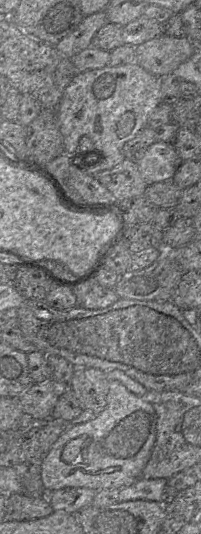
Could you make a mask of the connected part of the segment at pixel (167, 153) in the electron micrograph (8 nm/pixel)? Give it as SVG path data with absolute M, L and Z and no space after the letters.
M155 141L136 163L142 178L148 185L170 181L180 162L172 143Z

